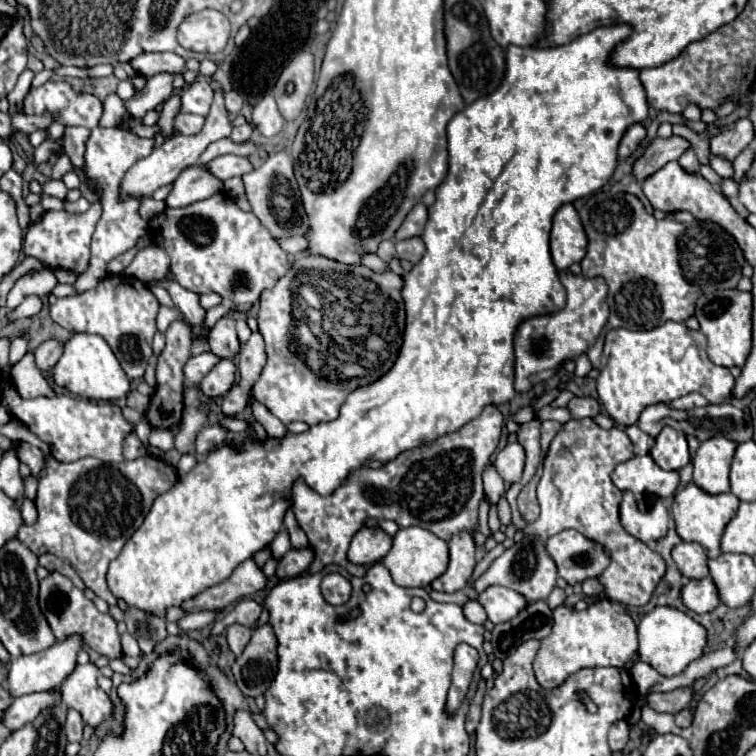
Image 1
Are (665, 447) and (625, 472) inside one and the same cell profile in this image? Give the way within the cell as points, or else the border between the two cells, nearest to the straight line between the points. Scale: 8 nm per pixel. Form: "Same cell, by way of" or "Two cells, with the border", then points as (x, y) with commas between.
Two cells, with the border (650, 454), (661, 469), (679, 472)

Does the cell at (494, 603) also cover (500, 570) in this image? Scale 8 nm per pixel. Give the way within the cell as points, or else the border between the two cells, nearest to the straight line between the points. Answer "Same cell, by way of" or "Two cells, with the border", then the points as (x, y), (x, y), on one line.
Two cells, with the border (479, 594), (485, 591), (487, 587), (498, 585), (508, 587), (513, 591), (517, 591), (517, 593), (523, 595), (523, 597), (528, 602)

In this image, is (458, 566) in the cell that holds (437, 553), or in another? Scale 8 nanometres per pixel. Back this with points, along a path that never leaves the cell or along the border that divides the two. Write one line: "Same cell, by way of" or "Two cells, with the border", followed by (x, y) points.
Two cells, with the border (431, 586), (431, 583), (433, 583), (433, 581), (435, 581), (437, 577), (443, 575), (443, 573), (447, 570), (449, 562), (448, 542)

